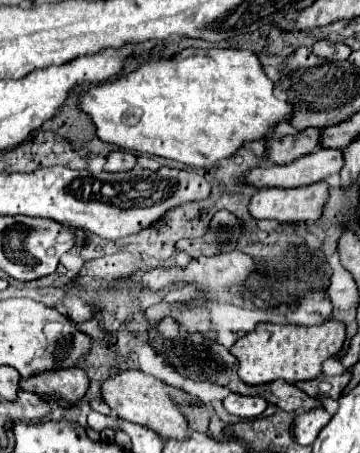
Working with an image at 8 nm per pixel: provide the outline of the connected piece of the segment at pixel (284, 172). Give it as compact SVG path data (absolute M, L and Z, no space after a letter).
M316 149L288 165L260 165L246 175L246 181L256 187L300 187L336 175L342 167L342 149Z

